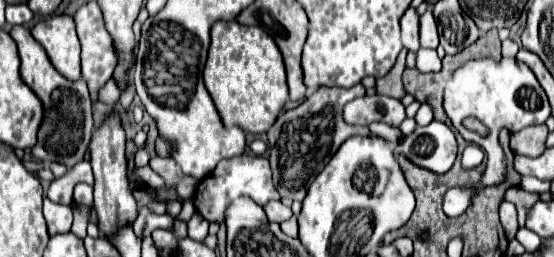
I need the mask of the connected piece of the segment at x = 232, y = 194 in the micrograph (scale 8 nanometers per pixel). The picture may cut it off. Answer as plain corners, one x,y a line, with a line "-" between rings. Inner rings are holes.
242,154
242,156
234,156
230,160
222,160
218,164
218,168
214,168
214,172
210,176
206,176
196,190
196,210
208,220
208,222
224,222
224,210
226,206
238,198
238,196
250,196
256,204
264,206
268,200
280,200
278,192
272,184
272,170
268,164
268,158
264,156
256,156
256,154

